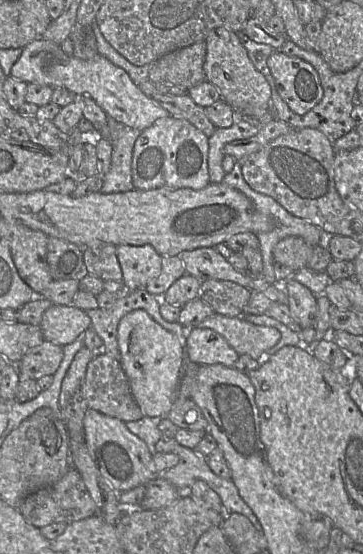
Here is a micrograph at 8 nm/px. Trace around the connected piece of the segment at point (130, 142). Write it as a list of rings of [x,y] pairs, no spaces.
[[[107,116],[107,124],[109,142],[112,145],[112,162],[110,170],[102,177],[100,192],[128,192],[135,189],[132,181],[132,155],[135,142],[142,131],[119,123],[111,116]]]

